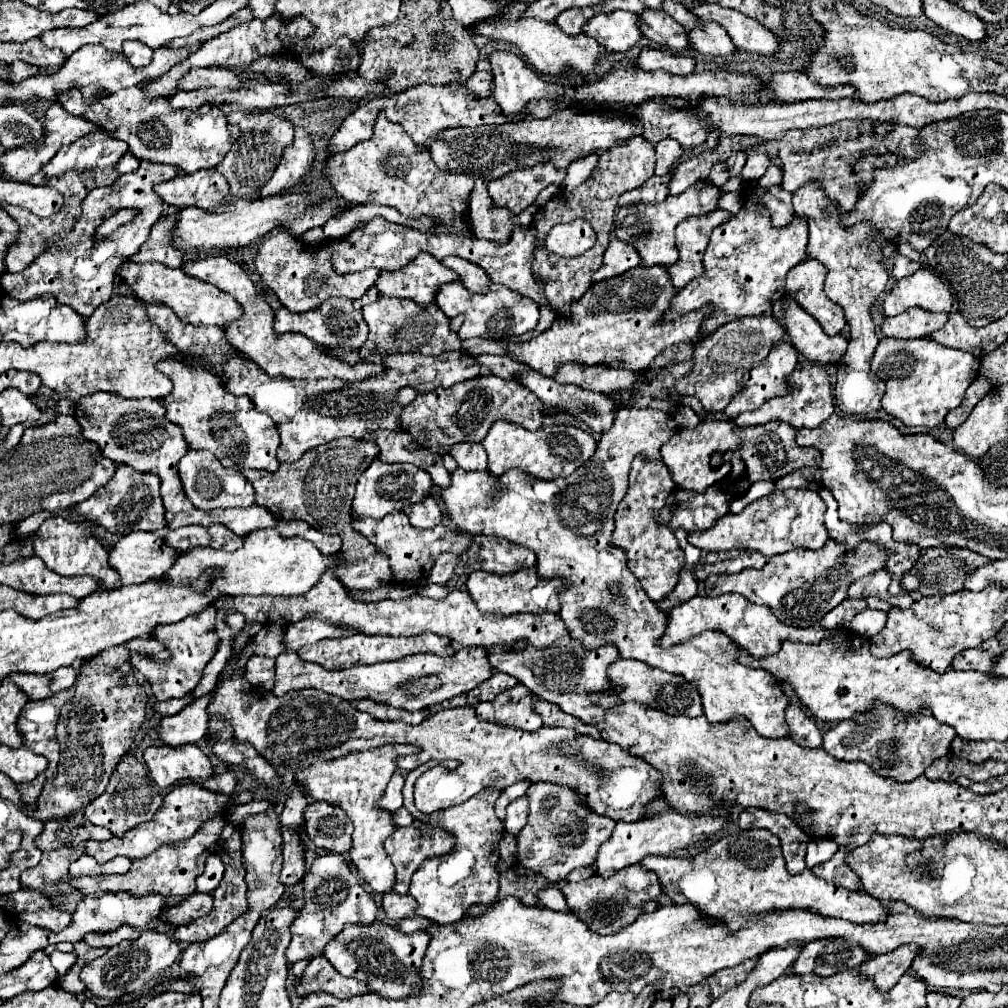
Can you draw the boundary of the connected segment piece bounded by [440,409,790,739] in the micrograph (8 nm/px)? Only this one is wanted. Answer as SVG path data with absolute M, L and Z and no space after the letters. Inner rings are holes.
M618 409L612 427L602 435L598 441L598 451L590 463L582 465L580 471L574 471L570 477L558 477L558 479L538 479L534 475L528 475L526 471L512 469L502 477L488 477L488 473L468 473L468 471L454 471L452 473L452 485L442 489L442 499L446 503L448 515L452 523L466 533L482 533L482 535L498 535L512 543L524 545L532 549L538 557L538 575L542 577L562 577L568 579L568 589L560 595L560 617L570 629L572 637L580 641L586 649L596 649L604 643L614 643L620 651L622 659L638 659L650 667L658 667L662 671L678 673L686 677L694 687L698 687L702 695L704 715L714 723L726 723L734 719L748 719L752 727L768 739L788 737L788 723L786 723L786 707L790 705L788 697L784 695L780 681L770 675L764 669L752 669L744 667L738 661L740 647L722 633L704 631L702 635L688 639L684 645L674 645L670 649L658 647L658 639L666 631L666 617L662 611L658 611L658 605L638 587L638 579L628 571L626 567L626 555L618 551L616 547L610 547L610 535L614 531L614 513L618 509L618 503L626 495L628 489L628 471L634 457L644 459L660 459L660 447L678 431L678 423L674 421L674 415L660 409ZM618 579L622 583L622 595L614 599L608 593L608 583Z

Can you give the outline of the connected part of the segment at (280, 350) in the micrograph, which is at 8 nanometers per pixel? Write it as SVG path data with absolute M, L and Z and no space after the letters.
M208 255L208 257L198 257L198 259L190 259L182 265L182 271L188 277L200 279L204 283L210 283L214 287L218 287L220 291L232 295L236 299L236 303L242 307L242 317L226 323L222 329L226 333L228 343L242 351L246 357L254 359L266 373L270 375L284 375L288 379L326 379L326 377L338 377L338 379L368 379L370 375L376 375L378 371L382 371L382 367L372 365L372 363L360 363L358 367L350 367L342 361L330 359L326 353L320 351L320 347L312 341L306 339L298 333L276 333L272 329L272 321L274 321L274 311L272 307L258 295L254 283L250 281L250 277L244 273L244 269L236 263L232 263L228 257L224 255Z

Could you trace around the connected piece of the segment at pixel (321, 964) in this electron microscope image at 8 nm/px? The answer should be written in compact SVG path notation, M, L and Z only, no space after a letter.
M314 957L304 975L296 979L296 995L306 997L310 993L330 993L338 999L350 999L354 995L368 993L368 985L360 983L358 979L348 979L338 975L334 967L330 967L330 961L326 957Z

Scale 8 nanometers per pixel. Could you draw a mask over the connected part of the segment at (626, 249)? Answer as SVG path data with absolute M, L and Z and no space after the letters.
M610 237L610 243L608 243L608 249L604 253L604 263L602 267L594 273L592 277L592 283L594 279L596 281L602 281L602 279L610 279L612 275L620 275L632 267L638 267L642 263L638 251L634 251L634 247L626 241L620 241L618 237Z

